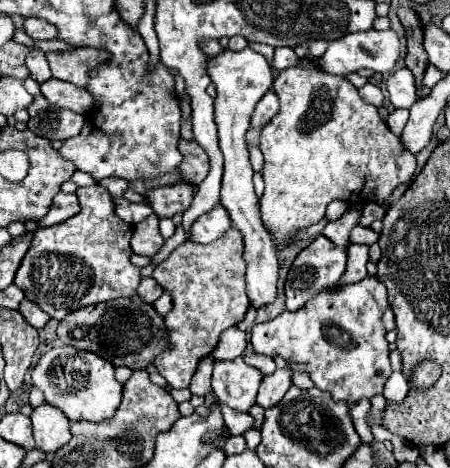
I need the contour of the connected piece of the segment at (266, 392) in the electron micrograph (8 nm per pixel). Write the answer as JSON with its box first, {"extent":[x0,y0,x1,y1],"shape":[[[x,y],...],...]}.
{"extent":[255,367,291,409],"shape":[[[291,367],[277,369],[275,373],[263,377],[255,403],[263,409],[269,409],[283,399],[283,395],[287,393],[289,387],[291,387]]]}

